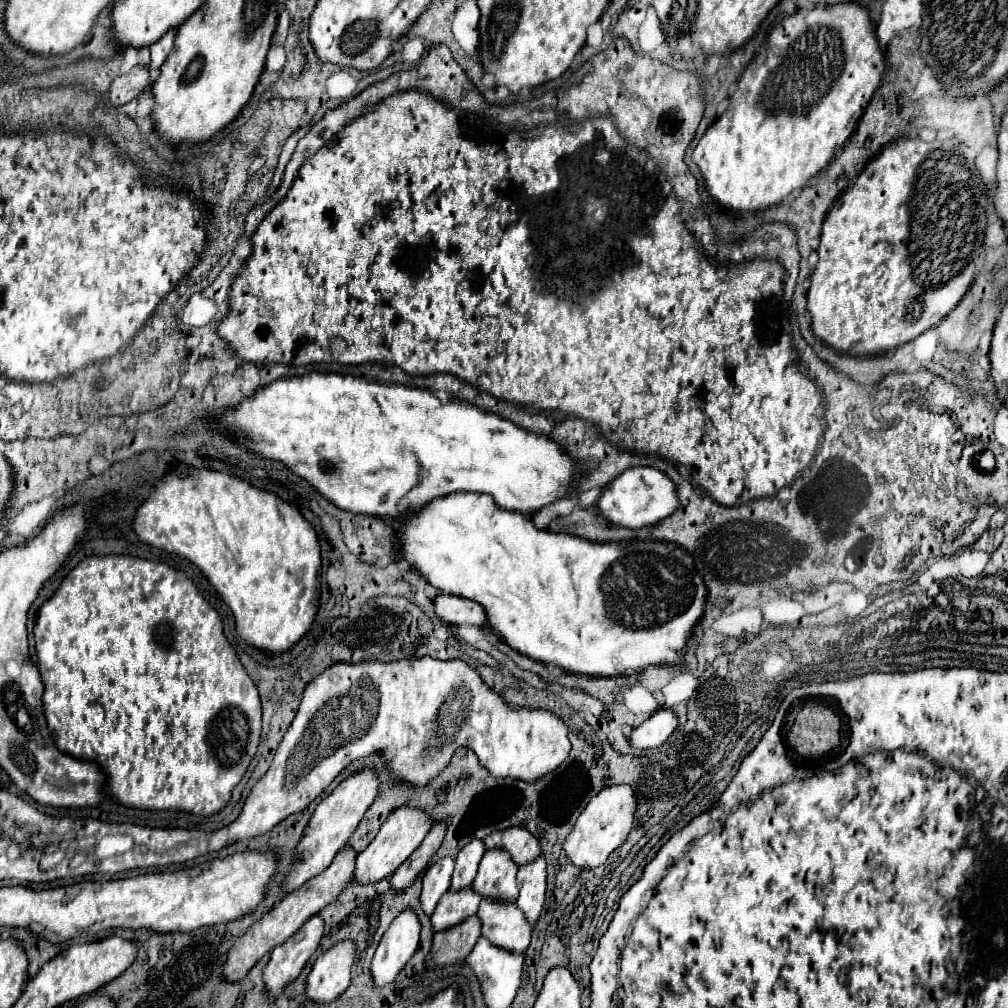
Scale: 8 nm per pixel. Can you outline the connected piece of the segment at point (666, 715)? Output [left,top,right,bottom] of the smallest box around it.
[628,708,678,750]

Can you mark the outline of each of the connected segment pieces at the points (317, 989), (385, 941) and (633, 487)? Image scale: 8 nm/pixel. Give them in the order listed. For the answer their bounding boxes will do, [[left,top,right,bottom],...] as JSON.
[[306,942,356,1004],[370,910,420,986],[596,466,678,528]]

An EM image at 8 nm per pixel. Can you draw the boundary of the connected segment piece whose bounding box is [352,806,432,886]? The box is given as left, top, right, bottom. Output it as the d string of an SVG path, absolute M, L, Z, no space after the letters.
M404 806L404 808L398 808L396 812L392 812L388 816L386 824L380 828L378 836L370 842L370 846L356 856L356 868L352 874L352 882L366 886L366 884L374 884L374 882L388 878L422 844L422 840L430 828L432 828L430 820L426 820L426 816L422 816L422 812L418 812L416 808Z

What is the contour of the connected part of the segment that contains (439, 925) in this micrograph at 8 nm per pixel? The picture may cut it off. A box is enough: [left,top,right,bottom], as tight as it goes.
[430,888,482,932]

